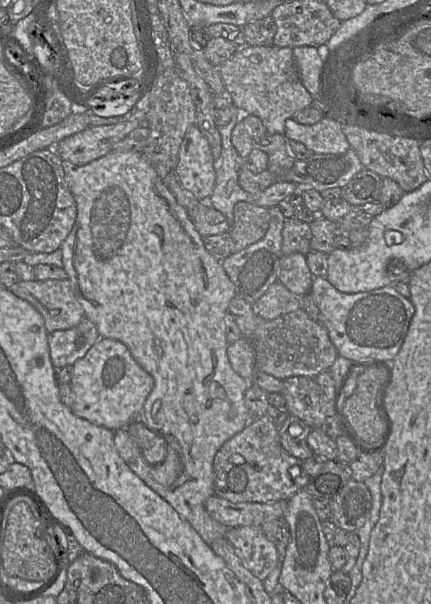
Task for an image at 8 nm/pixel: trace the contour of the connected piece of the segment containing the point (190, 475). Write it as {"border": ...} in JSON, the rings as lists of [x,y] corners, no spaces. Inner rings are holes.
{"border":[[[110,151],[109,153],[107,153],[106,155],[95,159],[93,161],[91,161],[90,163],[84,164],[84,165],[80,165],[80,166],[67,166],[67,170],[65,173],[65,181],[66,184],[68,186],[69,191],[71,192],[71,194],[74,197],[74,200],[76,202],[76,206],[77,206],[77,217],[76,217],[76,221],[75,224],[71,230],[71,232],[68,234],[68,236],[66,237],[66,239],[64,240],[64,242],[61,245],[61,250],[62,250],[62,261],[63,261],[63,268],[66,271],[67,275],[68,275],[68,279],[70,280],[76,296],[79,300],[79,302],[81,303],[84,312],[85,312],[85,316],[91,320],[97,327],[97,330],[99,332],[100,337],[103,338],[110,338],[110,339],[114,339],[114,340],[118,340],[122,343],[124,343],[128,349],[130,350],[131,354],[133,355],[133,357],[135,358],[135,360],[147,371],[149,372],[153,379],[154,379],[154,387],[151,391],[151,393],[149,394],[149,396],[147,397],[147,399],[145,400],[145,403],[143,405],[143,409],[141,412],[141,415],[139,417],[138,420],[136,420],[135,422],[142,422],[146,425],[146,427],[148,428],[148,430],[154,435],[157,436],[157,439],[159,441],[154,441],[152,443],[152,447],[160,444],[160,441],[162,441],[163,446],[166,447],[166,454],[168,452],[168,446],[170,444],[170,442],[177,442],[177,444],[179,445],[180,448],[180,460],[181,460],[181,470],[180,470],[180,474],[178,476],[178,478],[176,479],[176,481],[170,485],[170,486],[163,486],[160,483],[158,483],[153,477],[152,477],[152,463],[149,463],[146,459],[145,456],[142,453],[142,449],[141,447],[144,448],[145,446],[145,442],[144,442],[144,434],[143,434],[143,441],[141,441],[140,439],[138,439],[137,441],[135,440],[135,438],[133,438],[131,436],[131,434],[128,431],[128,428],[122,428],[116,432],[114,432],[114,445],[120,455],[120,457],[123,459],[123,461],[128,465],[128,467],[148,486],[150,487],[153,491],[155,491],[158,495],[160,495],[164,500],[166,500],[176,511],[177,513],[184,519],[186,520],[195,530],[196,532],[200,535],[200,537],[208,544],[211,545],[212,542],[216,539],[219,538],[225,538],[226,533],[228,531],[228,527],[226,527],[225,525],[220,524],[219,522],[217,522],[216,520],[214,520],[206,511],[205,508],[205,503],[207,501],[208,498],[210,498],[211,496],[215,495],[214,493],[214,471],[213,471],[213,460],[215,457],[215,454],[217,453],[217,451],[220,449],[220,447],[227,441],[229,440],[231,437],[233,437],[234,435],[236,435],[237,433],[239,433],[240,431],[242,431],[247,424],[249,424],[252,421],[249,421],[249,413],[248,413],[248,408],[245,404],[245,399],[244,399],[244,395],[245,395],[245,391],[248,389],[248,387],[250,385],[252,385],[251,381],[247,381],[245,380],[243,377],[241,377],[238,373],[236,373],[230,362],[228,359],[228,355],[227,355],[227,347],[228,347],[228,341],[227,341],[227,337],[226,337],[226,331],[225,331],[225,323],[224,323],[224,316],[226,314],[226,312],[228,311],[228,306],[230,301],[235,297],[235,287],[234,284],[232,283],[232,281],[230,280],[230,278],[228,277],[227,273],[225,272],[222,262],[216,260],[205,248],[204,246],[204,241],[203,241],[203,237],[198,233],[198,231],[195,229],[194,224],[192,222],[192,220],[190,219],[187,210],[181,206],[175,196],[173,195],[173,193],[169,190],[169,188],[166,186],[166,184],[164,183],[163,179],[160,177],[160,175],[158,174],[157,170],[155,169],[155,167],[148,161],[148,159],[139,151],[126,151],[126,152],[118,152],[118,151]]]}

